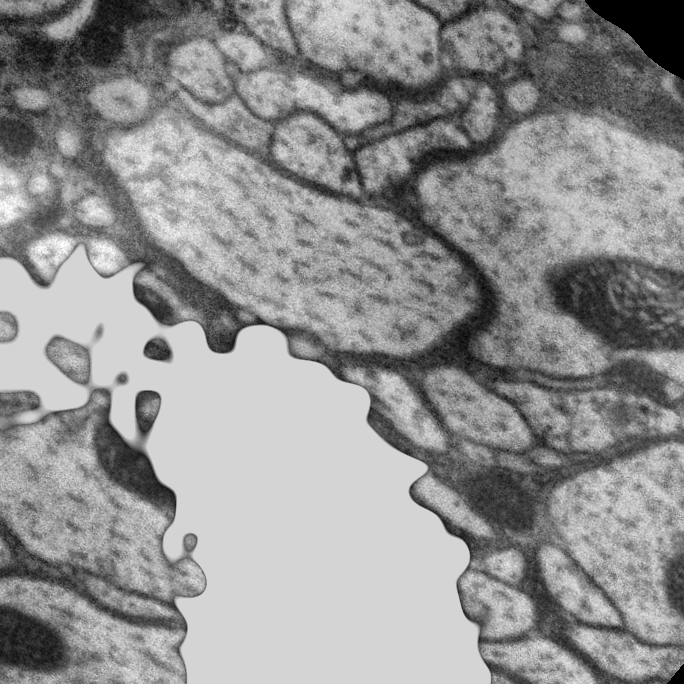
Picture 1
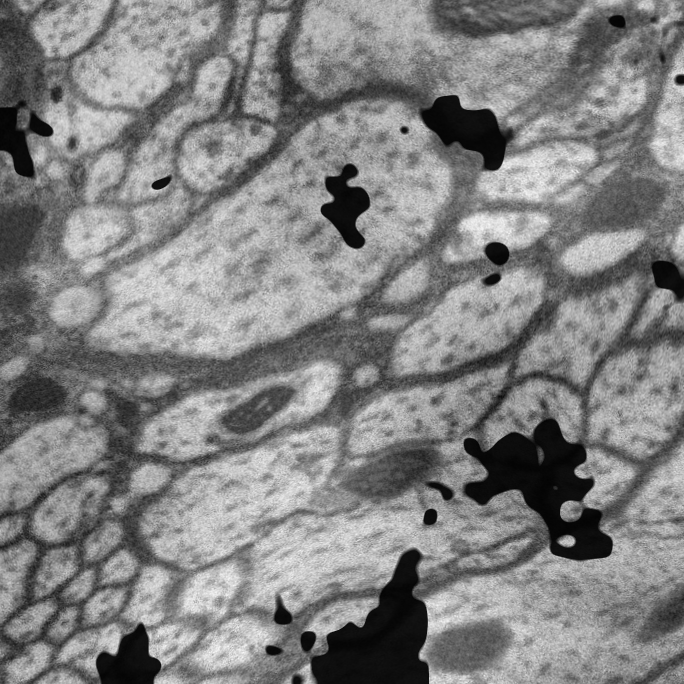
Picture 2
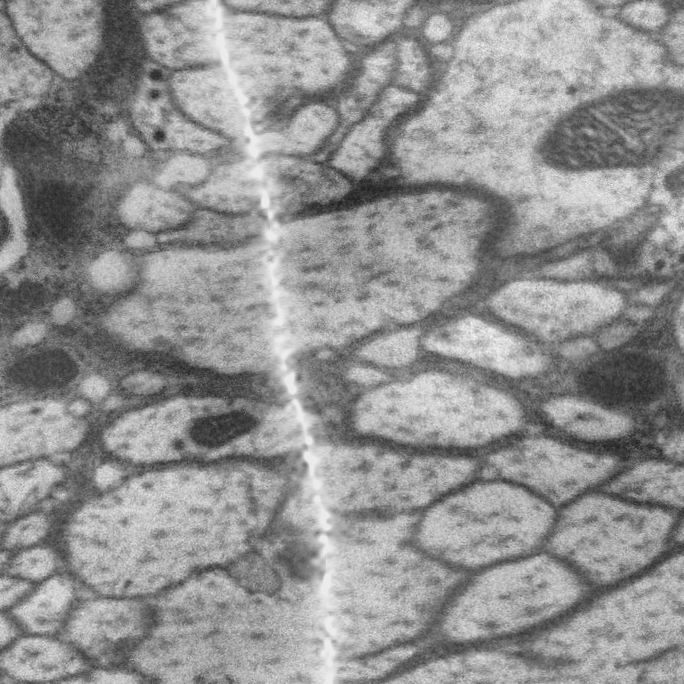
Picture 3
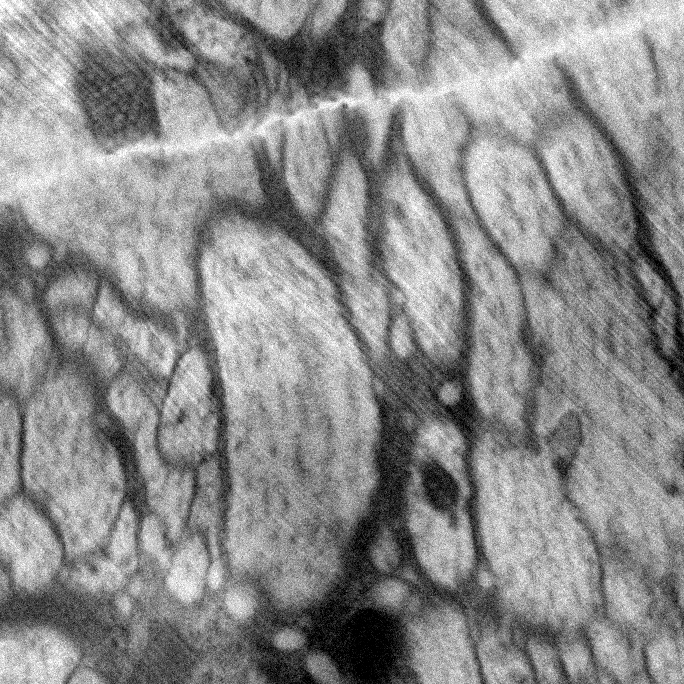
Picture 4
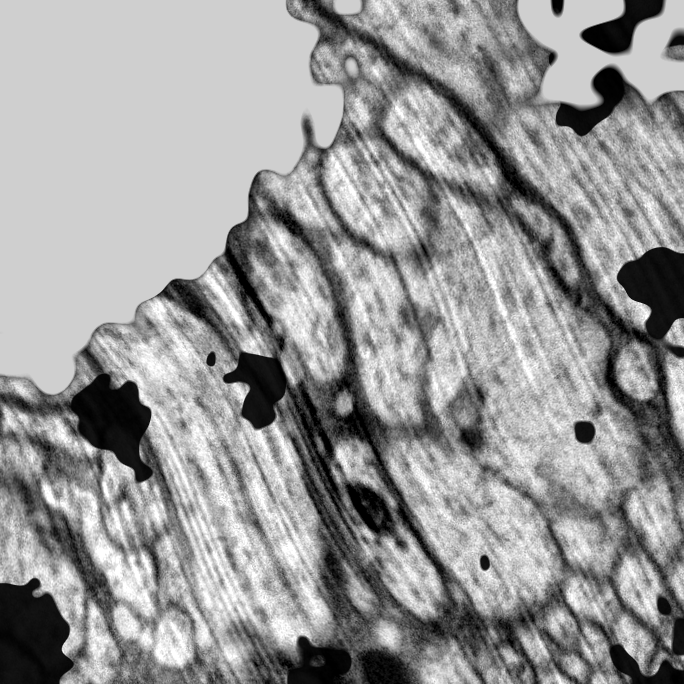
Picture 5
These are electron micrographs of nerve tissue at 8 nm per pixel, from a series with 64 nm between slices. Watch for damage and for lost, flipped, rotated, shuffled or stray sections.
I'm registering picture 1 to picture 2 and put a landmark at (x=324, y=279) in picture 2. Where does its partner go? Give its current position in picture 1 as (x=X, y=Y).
(x=252, y=282)

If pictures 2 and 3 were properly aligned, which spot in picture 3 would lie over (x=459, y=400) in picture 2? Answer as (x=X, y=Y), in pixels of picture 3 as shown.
(x=421, y=476)

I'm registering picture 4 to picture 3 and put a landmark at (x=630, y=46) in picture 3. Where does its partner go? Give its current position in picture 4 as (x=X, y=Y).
(x=28, y=81)

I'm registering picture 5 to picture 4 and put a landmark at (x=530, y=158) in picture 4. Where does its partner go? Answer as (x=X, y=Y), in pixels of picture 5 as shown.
(x=373, y=137)

